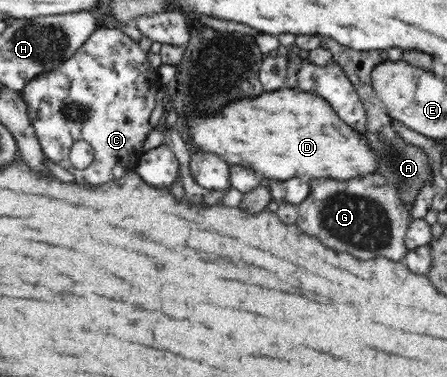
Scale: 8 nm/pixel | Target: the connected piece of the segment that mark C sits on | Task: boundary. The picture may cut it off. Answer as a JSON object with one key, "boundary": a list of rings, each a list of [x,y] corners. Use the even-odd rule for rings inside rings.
{"boundary":[[[99,27],[88,39],[63,64],[28,81],[22,96],[45,157],[72,173],[77,183],[102,185],[134,171],[152,129],[150,115],[156,107],[160,83],[158,71],[148,62],[147,53],[118,28]],[[78,141],[86,141],[94,149],[94,158],[85,169],[77,169],[70,162],[70,149]]]}

